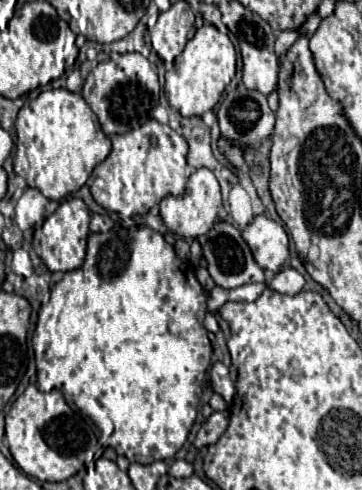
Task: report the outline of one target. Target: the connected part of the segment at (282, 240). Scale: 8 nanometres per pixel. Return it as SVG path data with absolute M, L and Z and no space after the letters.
M256 215L254 221L242 231L242 237L262 269L278 273L286 267L290 241L280 223L264 215Z

